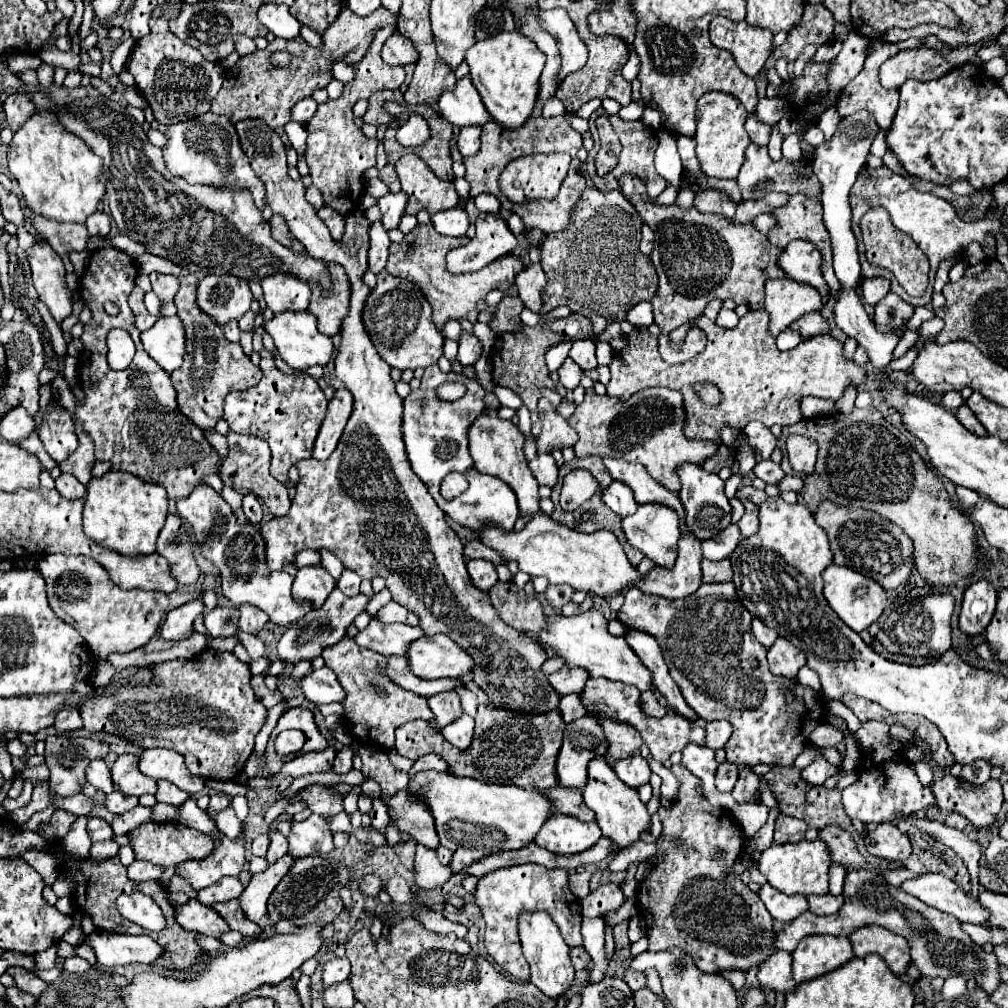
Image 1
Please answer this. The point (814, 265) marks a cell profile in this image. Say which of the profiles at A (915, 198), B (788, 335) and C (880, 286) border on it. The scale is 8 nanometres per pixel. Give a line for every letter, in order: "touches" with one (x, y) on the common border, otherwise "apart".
A: apart
B: apart
C: apart

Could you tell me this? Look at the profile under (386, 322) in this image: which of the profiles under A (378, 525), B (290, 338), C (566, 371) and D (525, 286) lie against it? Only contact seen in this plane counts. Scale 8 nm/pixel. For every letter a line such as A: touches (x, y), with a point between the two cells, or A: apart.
A: touches (369, 335)
B: apart
C: apart
D: apart

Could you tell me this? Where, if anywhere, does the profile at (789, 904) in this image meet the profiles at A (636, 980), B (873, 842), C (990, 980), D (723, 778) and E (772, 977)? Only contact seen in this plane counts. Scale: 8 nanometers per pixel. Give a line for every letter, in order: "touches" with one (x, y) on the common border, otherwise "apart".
A: apart
B: apart
C: touches (797, 916)
D: apart
E: apart

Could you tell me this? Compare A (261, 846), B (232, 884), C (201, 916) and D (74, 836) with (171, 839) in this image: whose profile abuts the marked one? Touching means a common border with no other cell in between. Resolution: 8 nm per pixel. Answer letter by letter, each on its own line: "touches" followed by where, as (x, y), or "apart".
A: apart
B: apart
C: apart
D: apart

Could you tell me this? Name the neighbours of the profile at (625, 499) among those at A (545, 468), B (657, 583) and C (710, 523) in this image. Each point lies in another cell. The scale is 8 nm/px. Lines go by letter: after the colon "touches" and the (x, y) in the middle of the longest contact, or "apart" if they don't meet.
A: apart
B: apart
C: apart

